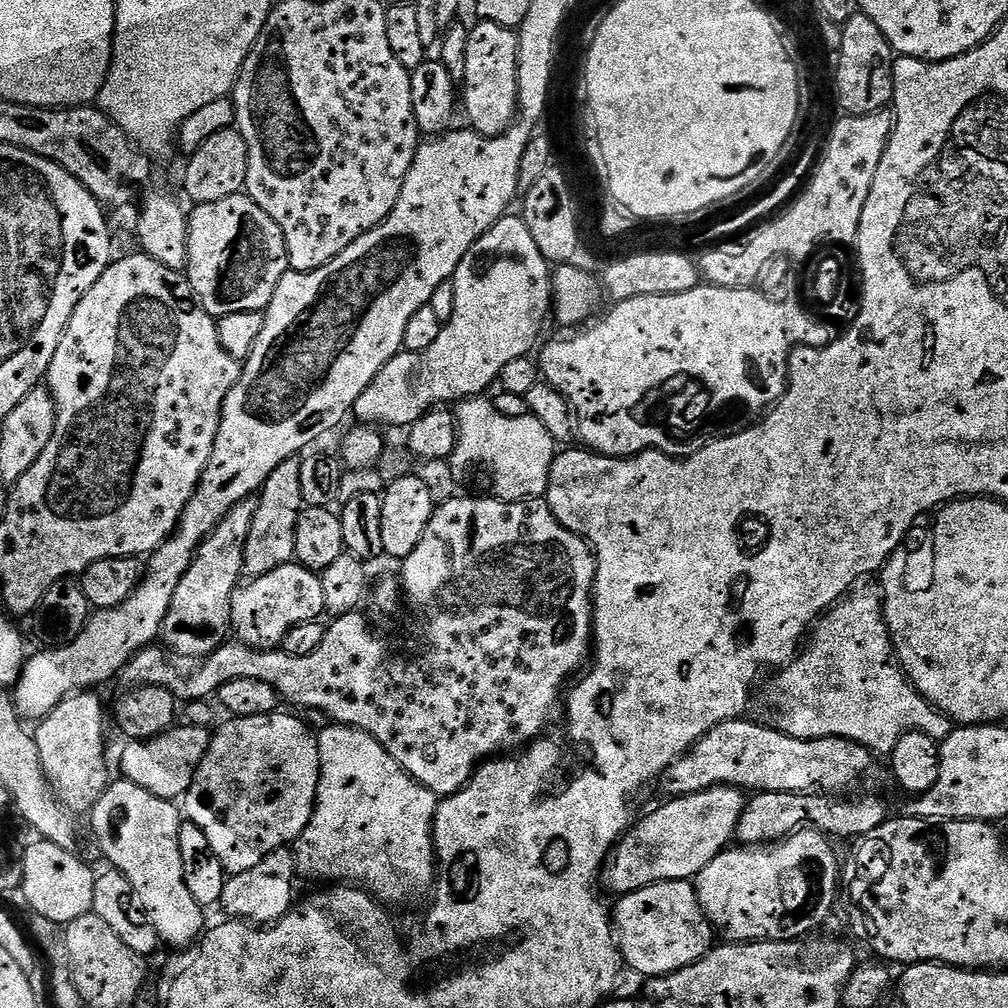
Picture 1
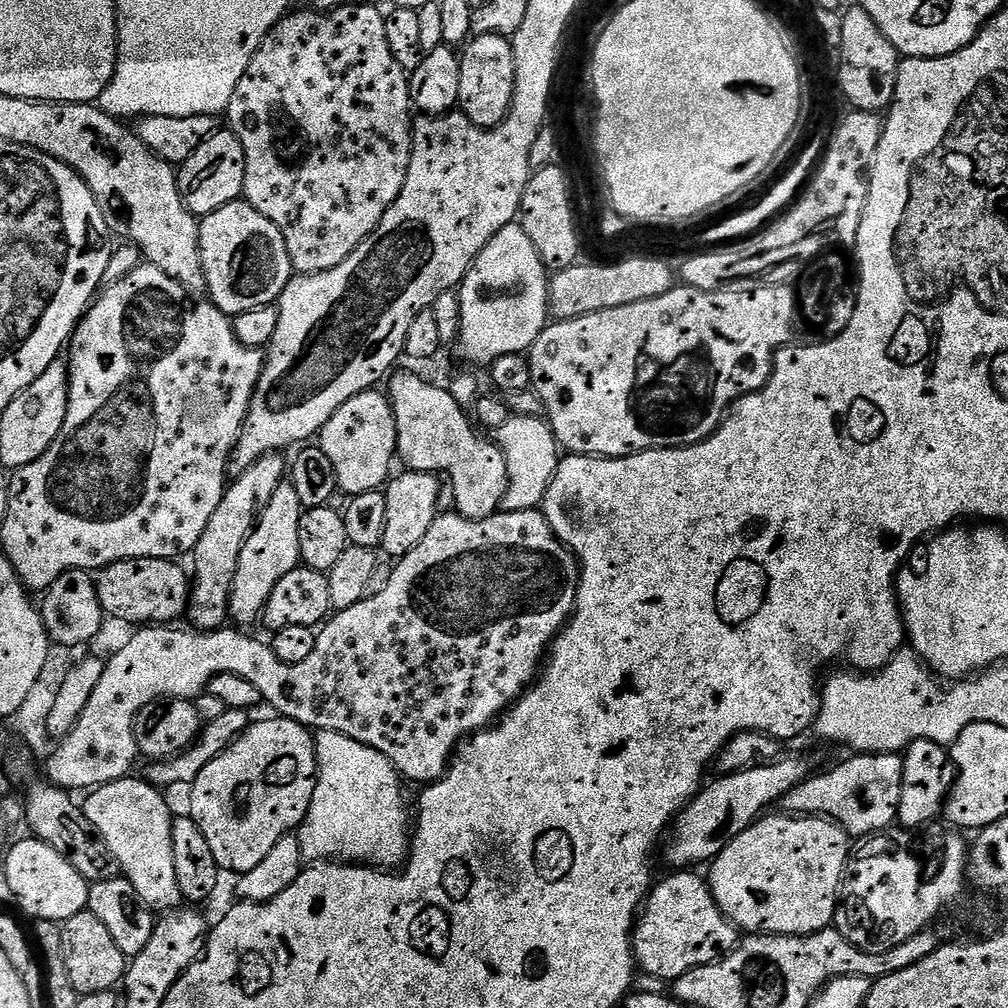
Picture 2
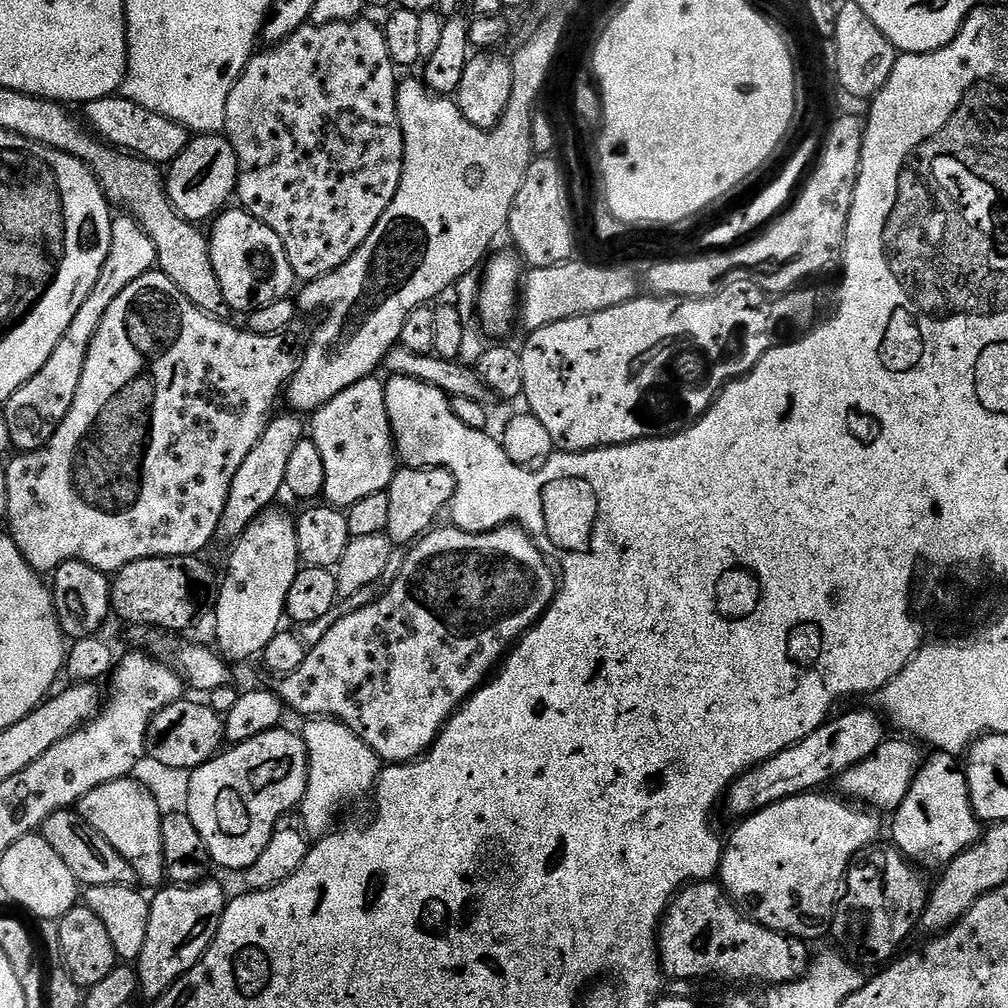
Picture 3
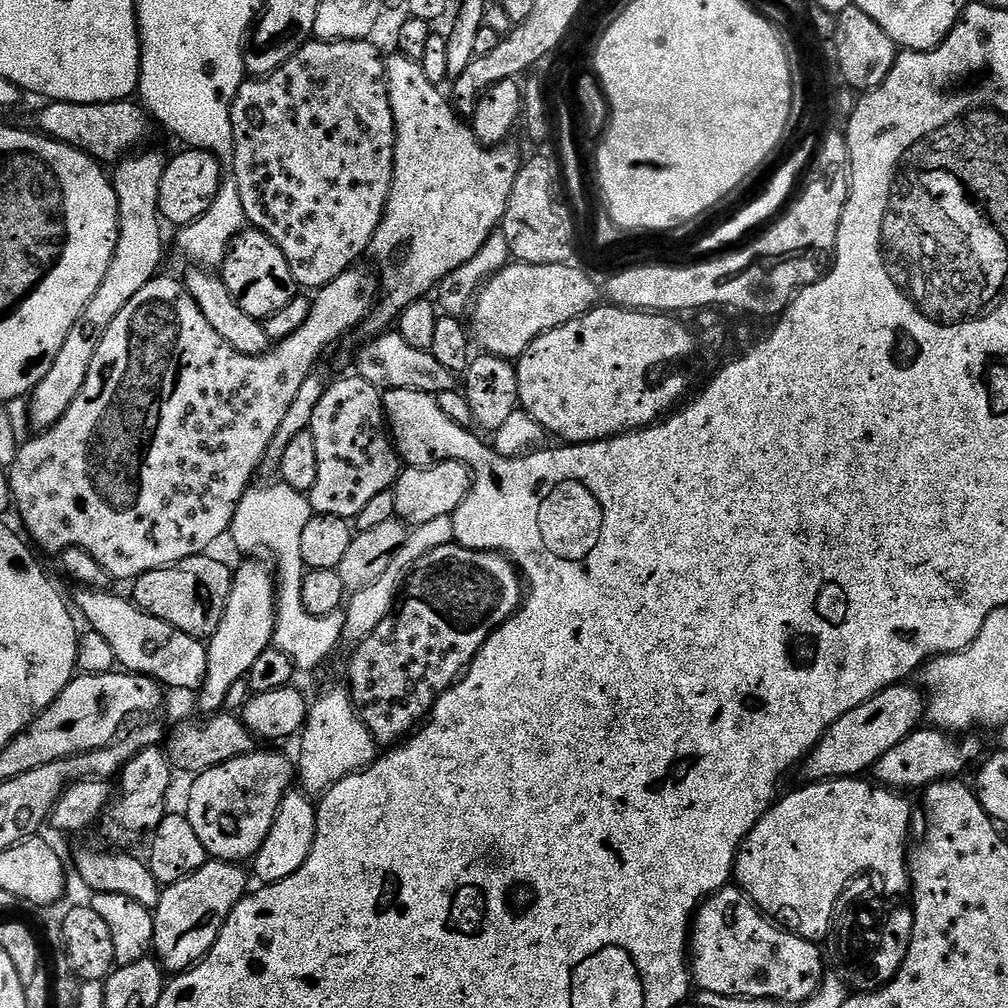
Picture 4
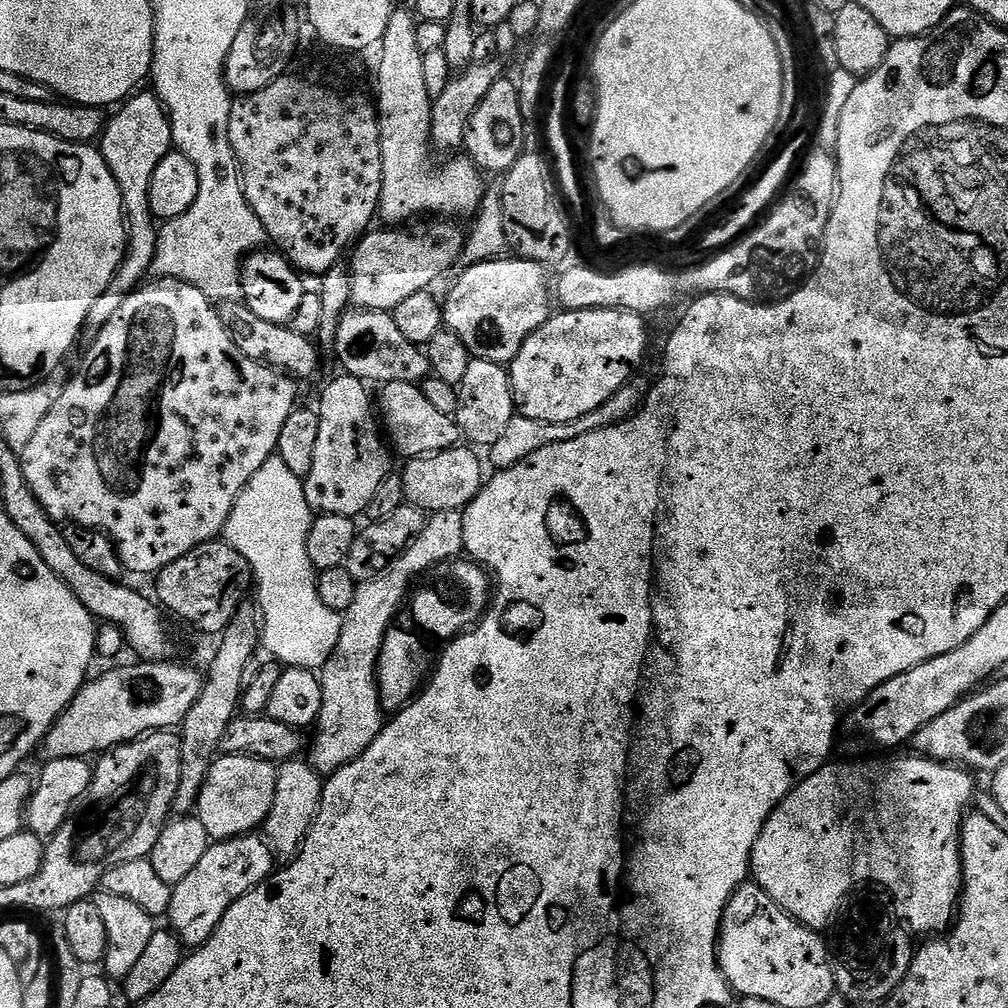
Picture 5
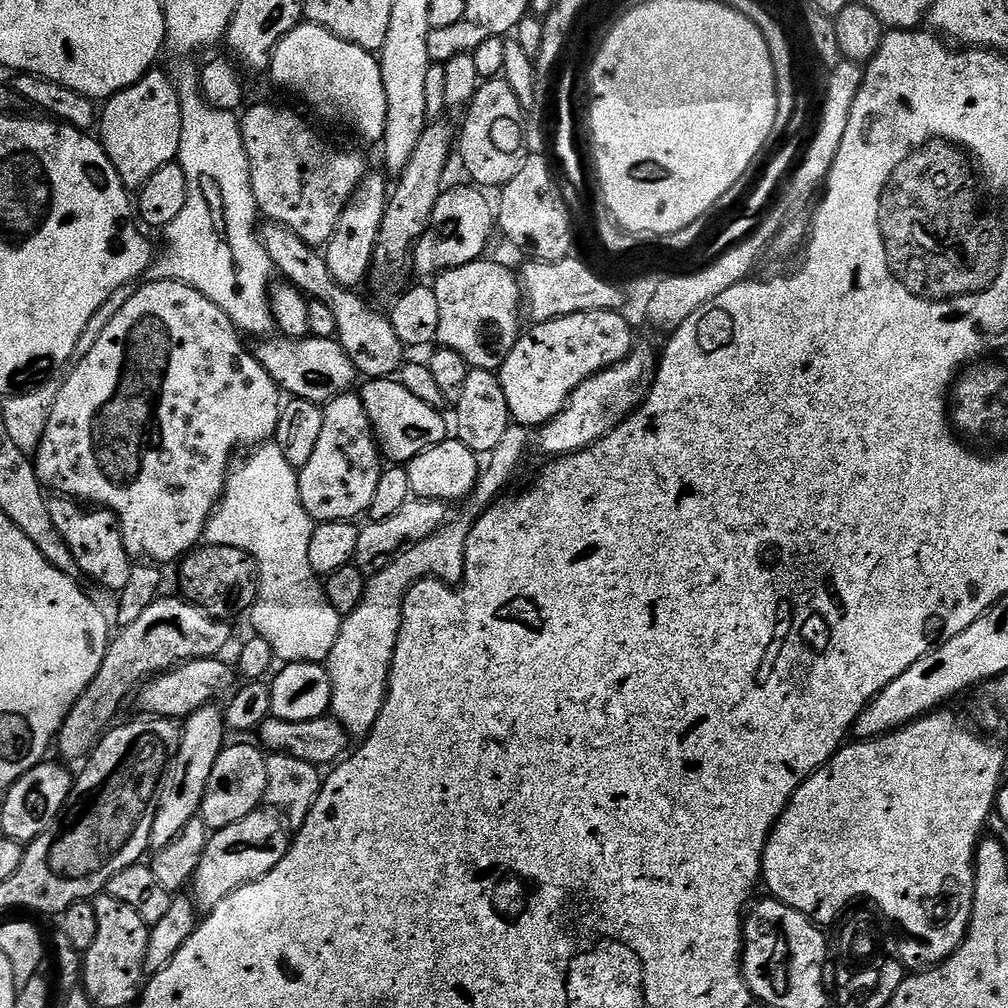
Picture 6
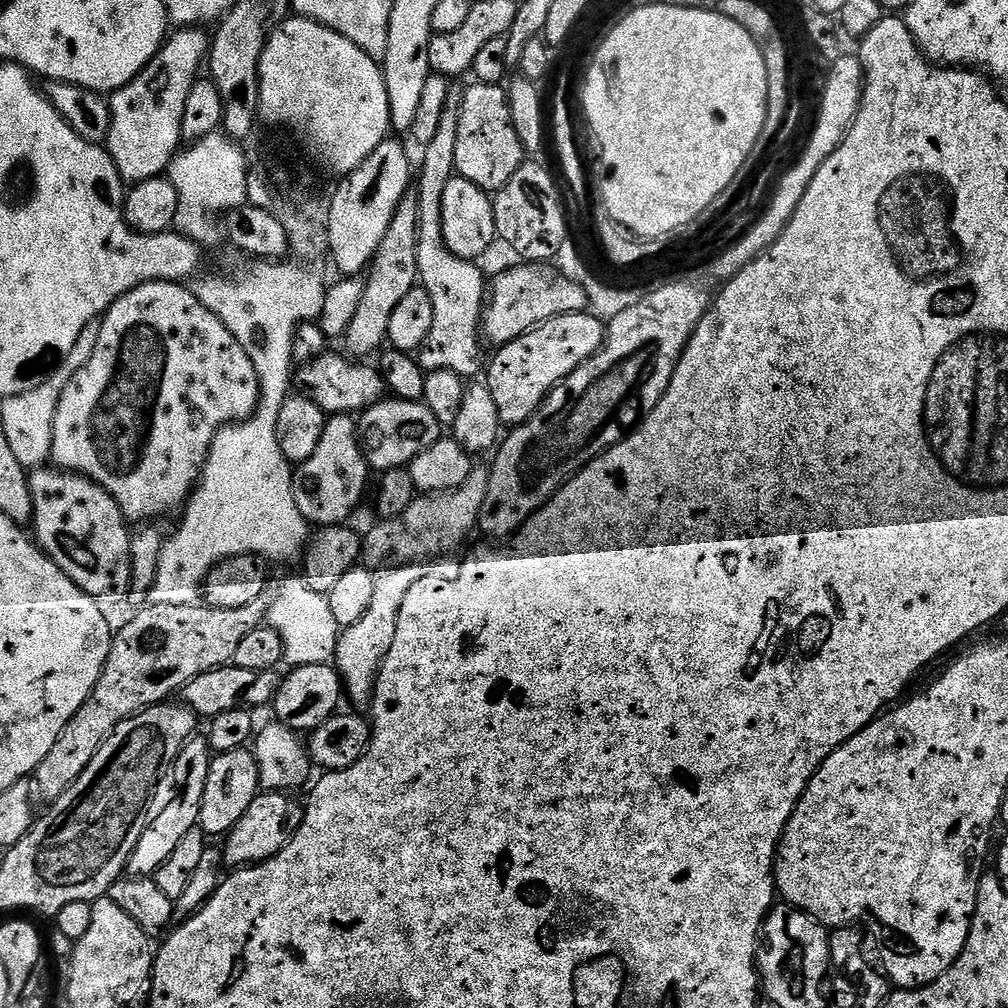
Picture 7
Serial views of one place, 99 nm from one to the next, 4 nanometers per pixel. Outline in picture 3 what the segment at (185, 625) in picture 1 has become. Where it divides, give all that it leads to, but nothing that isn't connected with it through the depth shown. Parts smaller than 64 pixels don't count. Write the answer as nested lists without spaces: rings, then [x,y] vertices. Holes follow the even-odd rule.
[[[276,414],[269,419],[262,438],[258,438],[258,446],[246,454],[246,462],[242,462],[238,474],[234,474],[234,482],[230,482],[230,494],[226,498],[226,510],[222,510],[218,531],[228,542],[235,541],[237,536],[243,534],[254,518],[277,503],[276,495],[285,491],[286,465],[290,462],[294,446],[298,446],[298,442],[306,436],[305,421],[303,424],[299,415],[287,415]]]

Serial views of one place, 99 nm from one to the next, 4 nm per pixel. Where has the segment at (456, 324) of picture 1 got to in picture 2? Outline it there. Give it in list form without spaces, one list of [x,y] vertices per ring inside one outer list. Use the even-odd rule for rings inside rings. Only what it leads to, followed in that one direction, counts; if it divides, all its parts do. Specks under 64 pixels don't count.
[[[518,222],[507,224],[483,247],[458,289],[462,306],[457,349],[474,364],[490,366],[506,354],[527,353],[550,318],[550,274]]]

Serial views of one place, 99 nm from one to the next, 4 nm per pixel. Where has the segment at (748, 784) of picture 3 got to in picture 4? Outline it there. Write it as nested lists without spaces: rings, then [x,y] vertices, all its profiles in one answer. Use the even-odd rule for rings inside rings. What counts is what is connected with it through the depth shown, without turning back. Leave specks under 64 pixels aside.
[[[911,683],[893,684],[891,688],[874,694],[866,702],[854,706],[850,714],[842,714],[838,722],[834,722],[826,730],[826,734],[803,761],[802,769],[809,781],[841,780],[847,776],[863,777],[867,770],[875,769],[876,763],[886,754],[886,750],[894,750],[902,738],[906,738],[921,727],[926,716],[926,700],[919,687],[911,688]]]

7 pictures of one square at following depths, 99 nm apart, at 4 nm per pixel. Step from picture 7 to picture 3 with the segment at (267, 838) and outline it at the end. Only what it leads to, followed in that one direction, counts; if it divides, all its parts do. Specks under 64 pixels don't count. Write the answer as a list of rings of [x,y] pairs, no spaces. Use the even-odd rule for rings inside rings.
[[[209,878],[202,884],[192,884],[189,888],[164,886],[155,897],[151,897],[148,906],[148,925],[146,926],[146,943],[142,946],[142,954],[135,961],[136,977],[140,979],[140,994],[145,1001],[155,1002],[165,996],[188,971],[206,954],[206,950],[214,942],[220,929],[226,907],[226,895],[220,884]]]

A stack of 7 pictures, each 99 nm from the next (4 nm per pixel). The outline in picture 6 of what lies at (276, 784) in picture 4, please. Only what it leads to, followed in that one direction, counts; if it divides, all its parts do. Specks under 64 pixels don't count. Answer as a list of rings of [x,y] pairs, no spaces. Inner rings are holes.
[[[229,743],[218,754],[218,762],[214,762],[214,770],[210,770],[210,782],[206,786],[206,794],[200,807],[200,816],[209,830],[230,826],[264,804],[266,756],[253,744]]]

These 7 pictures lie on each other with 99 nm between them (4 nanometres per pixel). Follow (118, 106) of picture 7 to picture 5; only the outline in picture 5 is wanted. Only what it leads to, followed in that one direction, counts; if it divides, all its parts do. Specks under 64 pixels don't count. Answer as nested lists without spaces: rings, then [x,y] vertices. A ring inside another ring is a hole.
[[[137,91],[128,97],[115,109],[116,117],[105,123],[102,135],[98,140],[100,153],[104,156],[106,166],[110,166],[110,174],[114,174],[114,182],[118,182],[118,190],[122,190],[124,214],[128,225],[128,249],[124,252],[124,261],[114,274],[108,291],[90,306],[90,314],[84,323],[82,333],[85,341],[97,340],[100,331],[118,314],[118,306],[122,306],[125,296],[135,292],[149,279],[156,253],[157,225],[150,210],[150,182],[154,179],[154,172],[158,170],[158,162],[166,158],[166,154],[173,151],[172,131],[168,114],[164,105],[160,103],[151,91]]]

